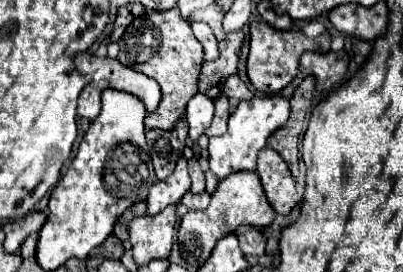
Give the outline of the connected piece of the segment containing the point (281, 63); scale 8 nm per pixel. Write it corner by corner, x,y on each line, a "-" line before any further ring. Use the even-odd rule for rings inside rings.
258,21
250,25
250,55
248,55
248,79
262,93
276,93
284,89
298,71
298,61
304,51
318,49
314,39
308,39
302,31
278,31
272,25

